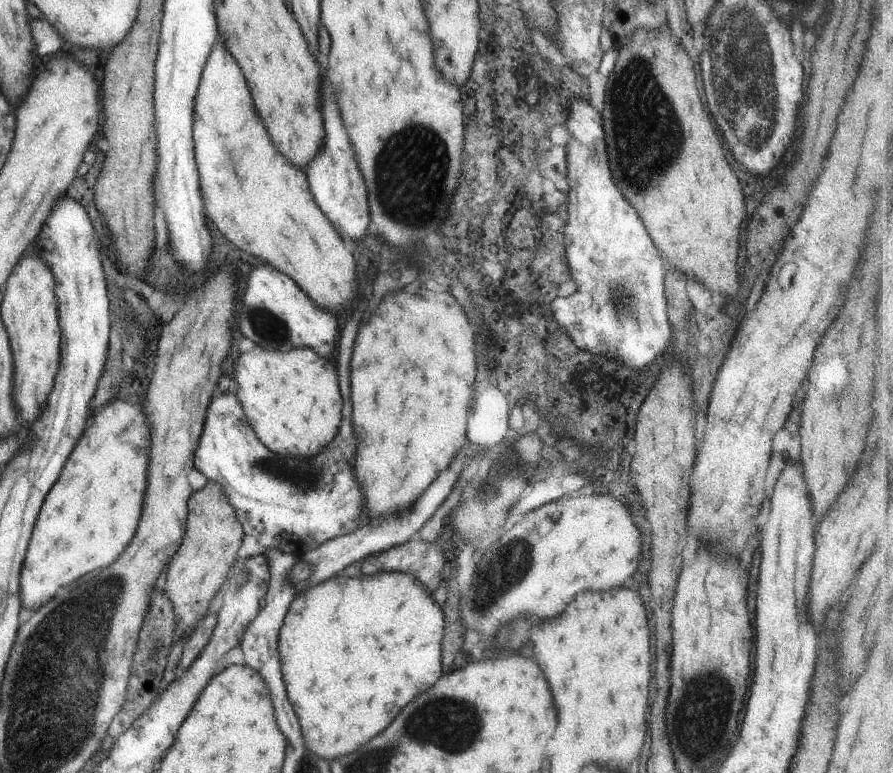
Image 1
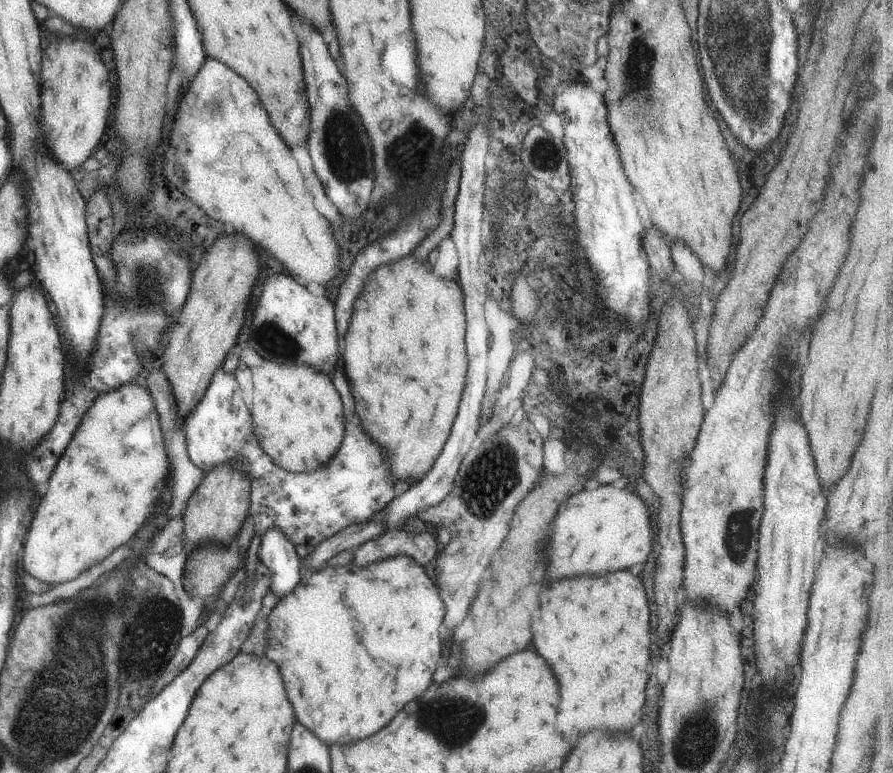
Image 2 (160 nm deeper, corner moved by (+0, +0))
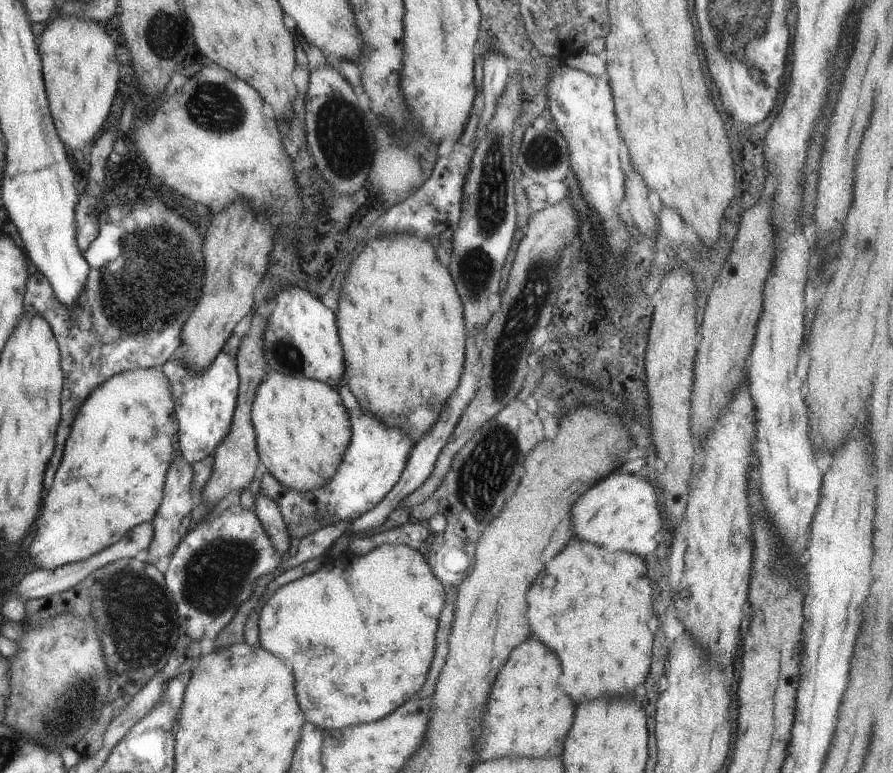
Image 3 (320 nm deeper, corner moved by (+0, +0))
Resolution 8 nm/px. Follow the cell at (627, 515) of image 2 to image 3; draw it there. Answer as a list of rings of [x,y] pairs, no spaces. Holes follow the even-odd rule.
[[[613,472],[585,494],[581,494],[571,508],[573,530],[577,538],[603,546],[609,552],[631,552],[645,556],[653,552],[660,541],[660,518],[653,487],[645,477],[625,472]]]

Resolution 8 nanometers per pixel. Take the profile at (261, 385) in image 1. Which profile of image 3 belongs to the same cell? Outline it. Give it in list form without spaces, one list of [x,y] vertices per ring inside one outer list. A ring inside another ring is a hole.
[[[267,370],[250,410],[258,459],[277,482],[302,493],[323,486],[335,474],[350,443],[350,422],[337,388],[305,377]]]

